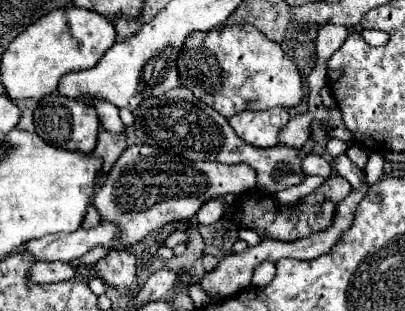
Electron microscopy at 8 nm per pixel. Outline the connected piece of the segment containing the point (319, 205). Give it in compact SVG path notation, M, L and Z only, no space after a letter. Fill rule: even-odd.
M330 176L324 180L322 186L318 186L312 194L300 198L296 204L288 206L276 200L276 196L272 196L266 190L254 188L248 190L246 194L238 196L234 200L234 204L230 206L230 212L224 216L218 234L224 236L228 232L238 232L240 228L250 228L254 230L258 236L262 238L276 238L282 242L292 242L298 238L306 238L310 234L322 232L324 228L328 228L336 216L336 206L348 196L350 192L350 182L344 176Z

